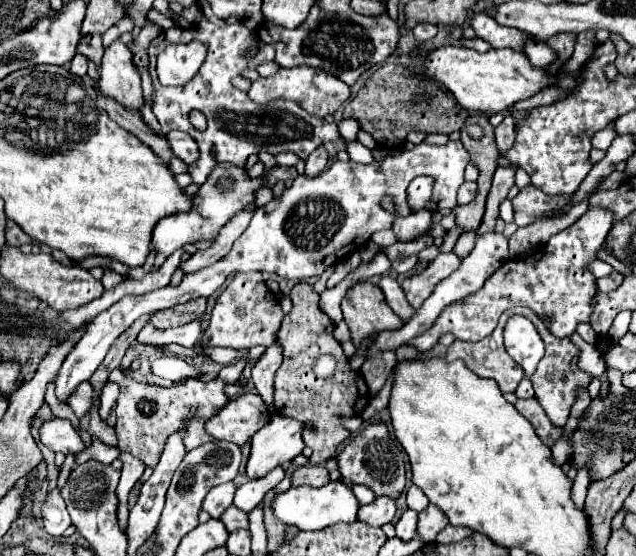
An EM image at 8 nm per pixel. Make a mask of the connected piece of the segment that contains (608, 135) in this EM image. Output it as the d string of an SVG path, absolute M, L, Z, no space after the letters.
M610 122L604 130L600 130L600 132L594 134L592 146L598 148L598 150L606 150L614 138L616 138L616 130L614 130L614 122Z

